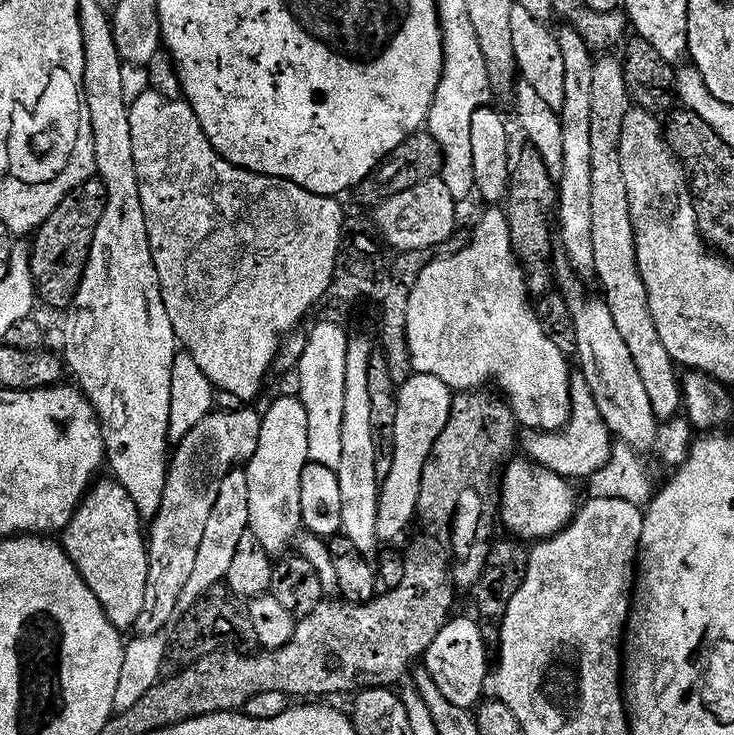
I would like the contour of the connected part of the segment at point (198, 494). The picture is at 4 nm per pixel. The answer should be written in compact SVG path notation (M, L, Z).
M240 406L237 412L220 412L213 410L186 438L182 438L175 445L168 462L168 477L166 490L162 498L162 506L158 510L155 520L150 524L150 539L148 545L148 573L146 574L146 599L142 605L142 614L138 614L135 631L141 636L156 635L165 631L173 623L177 615L176 607L190 574L193 573L194 562L197 561L198 546L201 545L205 534L206 522L209 521L210 510L218 498L219 484L232 469L237 466L247 465L254 458L258 450L260 437L260 422L262 419L259 411L255 412L252 406Z

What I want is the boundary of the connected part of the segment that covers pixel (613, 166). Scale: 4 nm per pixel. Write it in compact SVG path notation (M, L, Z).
M604 56L595 61L592 89L591 120L591 217L593 234L594 266L592 272L600 279L602 298L606 306L610 306L610 315L618 325L618 335L626 342L626 347L634 357L634 366L638 366L638 374L642 378L646 395L650 398L650 406L654 406L657 421L672 420L678 416L682 408L682 380L678 373L676 361L670 358L666 346L662 346L662 338L658 338L658 329L654 326L654 318L650 318L650 302L646 298L646 284L638 274L636 262L636 235L632 224L632 213L629 210L629 194L622 179L621 136L622 125L626 114L632 107L631 94L627 86L623 61L614 56Z

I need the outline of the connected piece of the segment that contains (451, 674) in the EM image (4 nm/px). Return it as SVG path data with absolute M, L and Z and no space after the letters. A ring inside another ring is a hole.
M471 615L459 616L449 620L448 625L438 634L438 638L434 638L430 650L422 657L422 664L428 669L430 678L434 678L434 686L442 690L449 702L454 702L454 706L459 708L472 710L481 703L485 695L484 683L487 680L489 683L490 680L488 648L484 645L483 634L480 633L481 625Z

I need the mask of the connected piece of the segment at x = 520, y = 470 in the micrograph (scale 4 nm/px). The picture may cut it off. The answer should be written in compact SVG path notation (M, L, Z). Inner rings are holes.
M527 458L519 459L513 459L503 469L505 472L504 481L500 484L500 520L512 531L509 533L521 541L546 540L565 528L576 515L578 503L576 504L576 492L572 489L575 487L565 477L546 470L541 464L533 464Z

